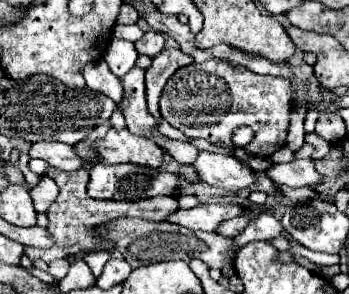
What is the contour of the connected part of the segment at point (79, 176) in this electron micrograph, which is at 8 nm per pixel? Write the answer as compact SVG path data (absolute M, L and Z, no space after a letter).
M48 167L46 173L50 179L56 181L60 193L56 197L56 201L50 205L48 209L48 233L56 239L56 245L52 249L34 249L34 247L24 247L24 255L30 261L42 259L46 263L54 261L54 259L62 259L68 255L74 255L78 251L88 251L88 249L112 249L112 243L106 243L104 239L96 237L94 229L110 223L114 219L120 217L140 217L140 219L148 219L148 221L164 221L166 215L170 215L172 211L178 209L178 199L172 195L164 195L164 197L152 197L152 199L142 199L142 201L98 201L98 199L90 199L86 193L86 185L88 185L88 171L86 169L76 169L76 171L60 171L54 167Z

